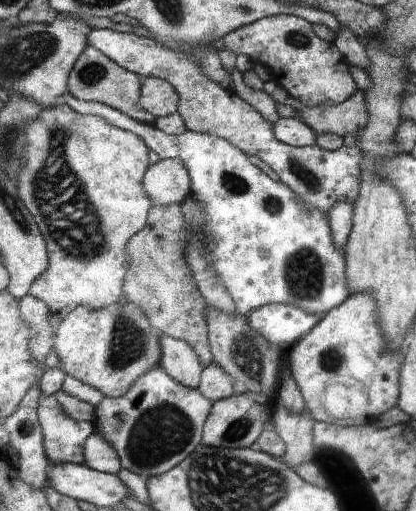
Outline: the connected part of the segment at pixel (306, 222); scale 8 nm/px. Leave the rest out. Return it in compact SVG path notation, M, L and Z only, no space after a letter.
M68 92L61 100L69 104L73 111L101 116L109 124L137 134L161 160L175 158L185 164L192 178L191 195L198 204L205 206L206 221L202 226L214 235L210 249L212 262L224 286L232 295L237 313L245 316L267 304L289 304L304 309L311 315L320 316L351 297L352 289L349 287L347 275L347 252L344 247L336 244L328 214L309 205L288 184L267 177L251 162L250 157L235 145L219 136L192 132L189 129L179 135L167 134L153 124L141 123L101 102L80 100Z

